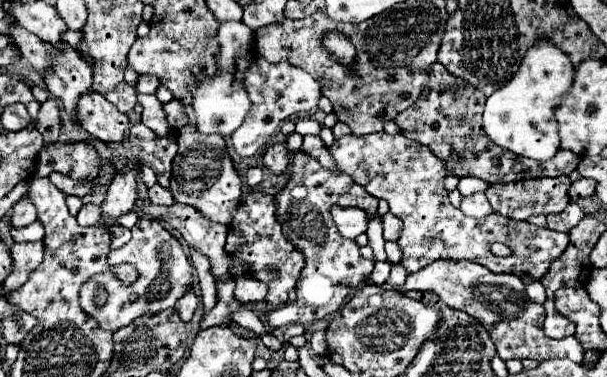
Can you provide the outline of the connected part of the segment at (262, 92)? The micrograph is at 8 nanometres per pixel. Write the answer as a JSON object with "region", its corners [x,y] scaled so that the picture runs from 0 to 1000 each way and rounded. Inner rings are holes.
{"region":[[[423,146],[414,162],[414,178],[407,188],[407,241],[414,252],[414,294],[394,347],[381,363],[384,395],[397,416],[417,416],[453,353],[460,326],[473,316],[476,305],[486,305],[493,294],[511,294],[524,289],[526,257],[529,257],[529,231],[526,215],[519,215],[506,188],[483,178],[473,162],[463,167],[440,167],[437,156],[427,156]]]}

